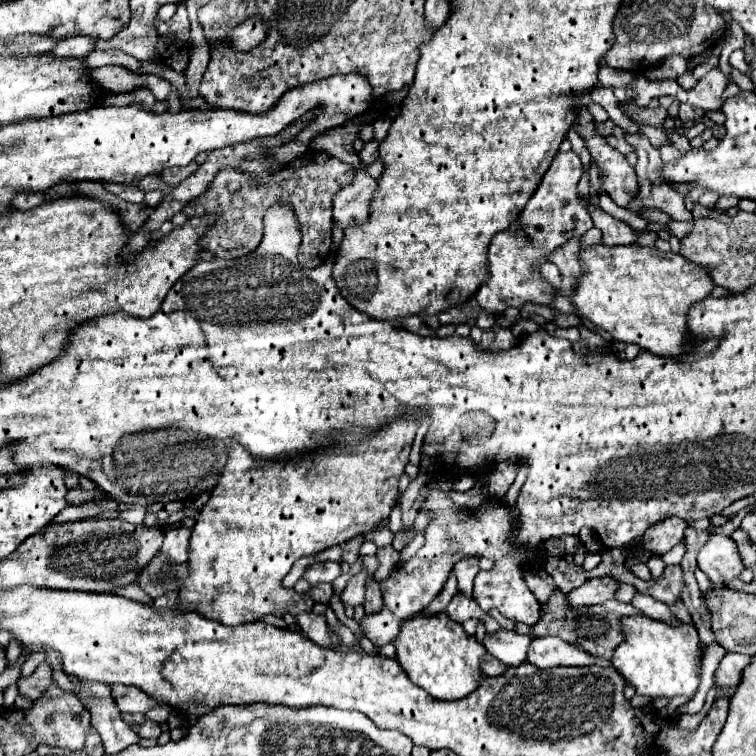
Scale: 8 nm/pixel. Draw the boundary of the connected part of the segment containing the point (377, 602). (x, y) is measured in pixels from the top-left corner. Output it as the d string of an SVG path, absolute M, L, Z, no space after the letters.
M368 576L368 584L366 584L366 600L364 600L364 608L366 614L374 614L380 610L382 606L382 594L380 594L380 586L376 582L374 576Z

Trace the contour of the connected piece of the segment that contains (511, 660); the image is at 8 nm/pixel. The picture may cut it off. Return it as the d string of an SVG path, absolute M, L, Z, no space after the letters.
M498 630L498 632L486 632L484 646L486 650L498 658L506 666L518 666L526 662L526 652L530 646L530 636L522 636L510 630Z

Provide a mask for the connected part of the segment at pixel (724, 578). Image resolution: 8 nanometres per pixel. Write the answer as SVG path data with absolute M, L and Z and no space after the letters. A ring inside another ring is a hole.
M714 534L698 552L698 568L712 584L726 584L742 574L744 564L734 540L730 536Z

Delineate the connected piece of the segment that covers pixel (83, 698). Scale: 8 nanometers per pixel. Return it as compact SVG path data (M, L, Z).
M80 682L76 694L86 710L92 714L92 726L100 732L106 754L116 754L130 744L138 744L138 734L122 720L116 702L112 700L112 686Z

